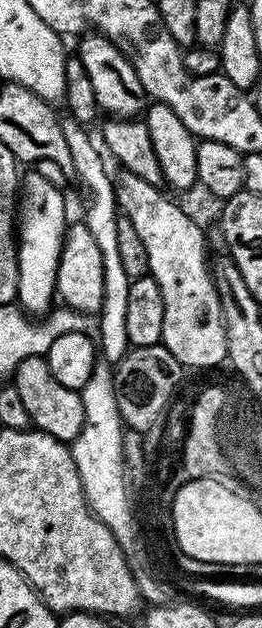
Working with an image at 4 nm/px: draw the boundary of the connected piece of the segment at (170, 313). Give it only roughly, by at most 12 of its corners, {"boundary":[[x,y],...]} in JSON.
{"boundary":[[123,170],[119,212],[164,297],[161,344],[183,368],[225,364],[203,228]]}

